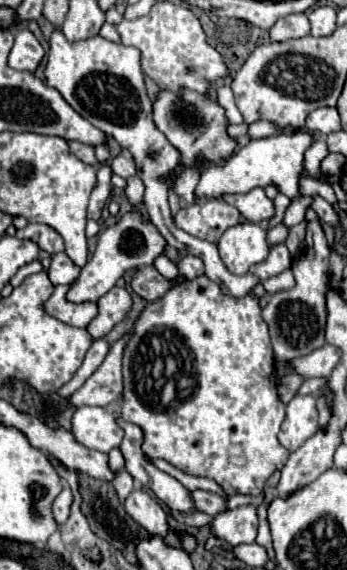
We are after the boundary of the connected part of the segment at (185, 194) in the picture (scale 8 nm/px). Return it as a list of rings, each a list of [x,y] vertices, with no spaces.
[[[180,88],[178,92],[170,90],[160,90],[156,94],[156,100],[152,102],[152,118],[156,128],[182,152],[182,160],[178,162],[178,168],[166,176],[170,180],[170,188],[186,202],[186,204],[196,204],[196,184],[200,180],[202,170],[198,168],[200,162],[208,162],[214,166],[224,164],[234,152],[236,152],[236,140],[228,134],[228,118],[226,110],[208,94],[202,96],[200,92],[190,92],[188,88]]]

